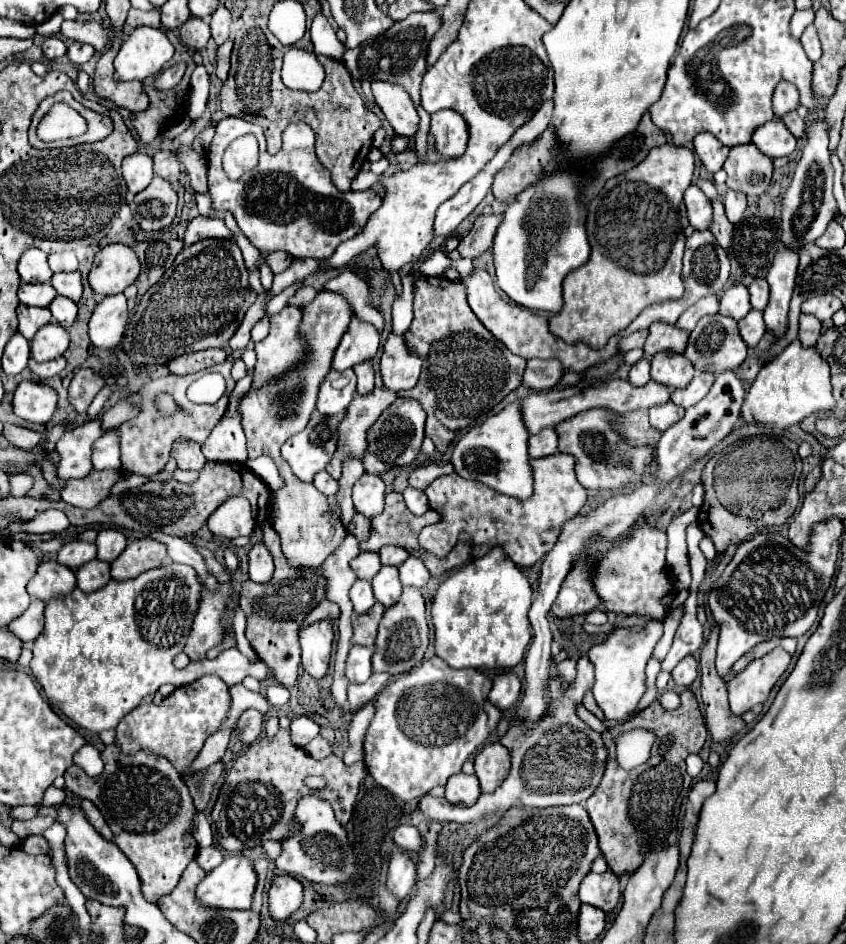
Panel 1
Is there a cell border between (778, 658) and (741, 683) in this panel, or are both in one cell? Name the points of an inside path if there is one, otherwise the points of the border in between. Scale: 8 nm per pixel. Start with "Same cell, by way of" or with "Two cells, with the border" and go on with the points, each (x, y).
Same cell, by way of (766, 673)

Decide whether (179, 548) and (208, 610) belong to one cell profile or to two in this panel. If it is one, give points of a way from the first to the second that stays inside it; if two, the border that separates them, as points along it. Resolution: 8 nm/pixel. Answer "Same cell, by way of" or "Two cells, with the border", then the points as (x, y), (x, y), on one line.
Two cells, with the border (195, 544), (196, 548), (202, 553), (202, 558), (206, 561), (210, 574), (215, 575), (218, 579), (219, 588), (216, 592), (204, 588)

